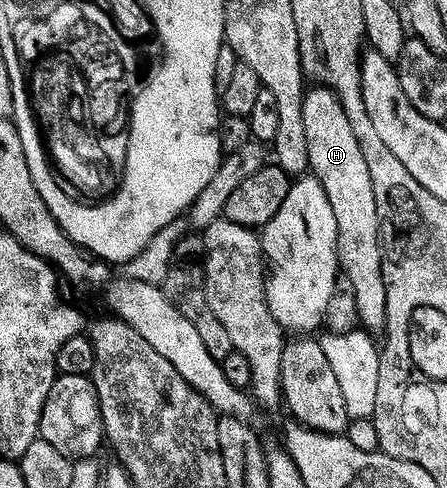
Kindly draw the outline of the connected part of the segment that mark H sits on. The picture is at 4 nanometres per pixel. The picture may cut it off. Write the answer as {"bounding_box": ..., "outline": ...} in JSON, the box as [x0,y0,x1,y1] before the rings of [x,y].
{"bounding_box":[302,84,387,332],"outline":[[[320,84],[312,88],[314,90],[309,88],[304,91],[302,100],[308,169],[312,177],[323,184],[323,192],[327,192],[331,212],[335,212],[337,261],[344,277],[351,280],[359,323],[370,332],[381,332],[385,329],[387,296],[381,275],[382,239],[379,237],[379,219],[371,172],[367,172],[367,160],[363,160],[363,152],[359,148],[358,131],[351,128],[347,112],[343,112],[343,104],[339,104],[337,95],[329,87]]]}

